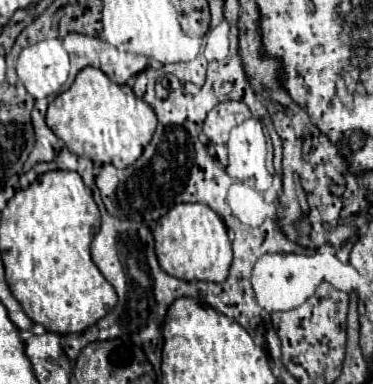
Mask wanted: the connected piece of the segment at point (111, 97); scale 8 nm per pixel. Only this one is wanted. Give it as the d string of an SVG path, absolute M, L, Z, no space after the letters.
M86 67L76 75L74 85L48 105L46 123L78 157L90 157L94 163L112 163L118 169L126 169L150 143L158 119L154 109L138 99L130 87L116 85L96 67Z

